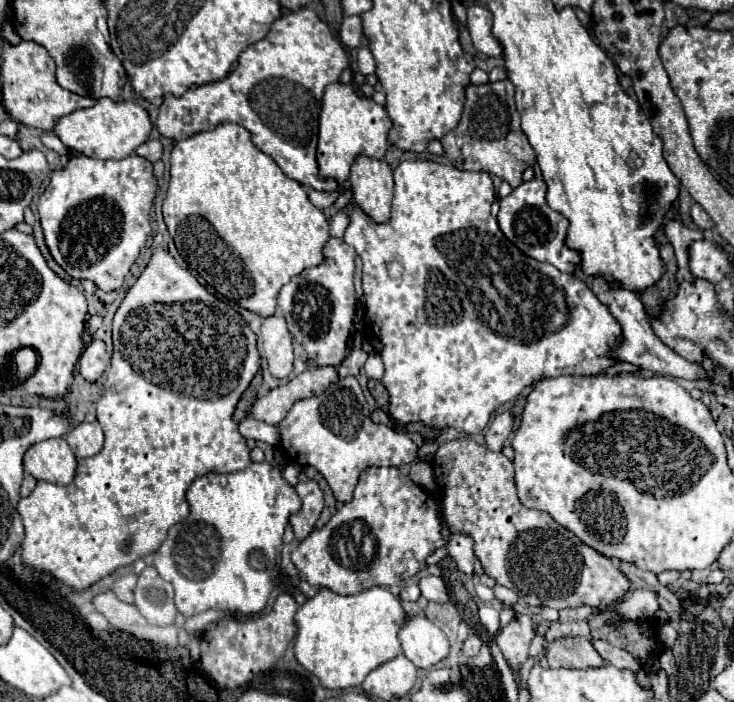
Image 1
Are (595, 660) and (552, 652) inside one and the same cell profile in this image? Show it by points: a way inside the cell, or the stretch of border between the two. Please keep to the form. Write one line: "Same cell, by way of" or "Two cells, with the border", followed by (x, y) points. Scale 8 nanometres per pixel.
Same cell, by way of (574, 652)

